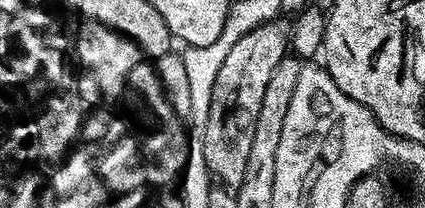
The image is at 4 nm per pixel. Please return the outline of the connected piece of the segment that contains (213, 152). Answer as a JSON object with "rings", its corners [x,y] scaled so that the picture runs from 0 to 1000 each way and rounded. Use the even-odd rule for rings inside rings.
{"rings":[[[666,91],[631,96],[595,144],[581,144],[581,163],[572,163],[562,202],[544,221],[534,279],[525,279],[525,317],[515,317],[506,413],[496,433],[496,529],[487,529],[478,755],[499,861],[539,913],[553,913],[572,875],[581,755],[591,740],[600,587],[609,572],[609,490],[619,490],[619,447],[649,308],[685,231],[685,115],[678,91]]]}

